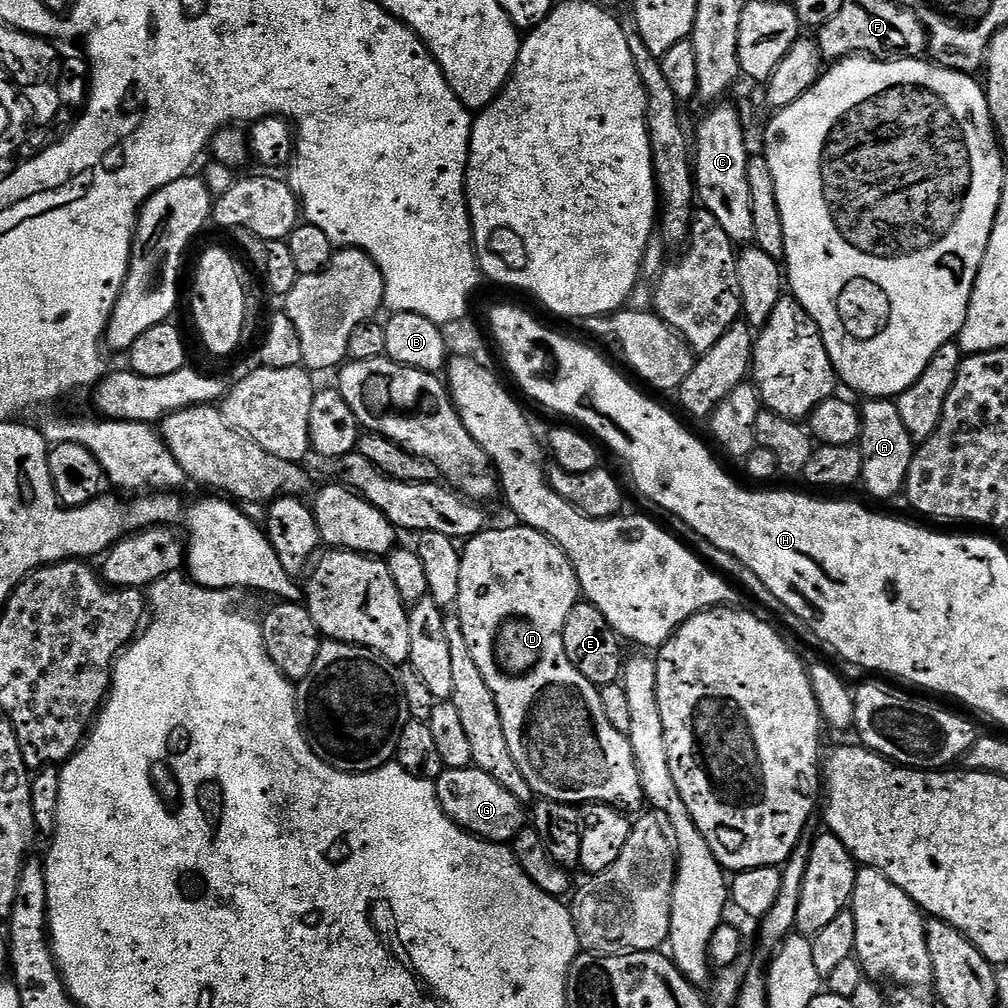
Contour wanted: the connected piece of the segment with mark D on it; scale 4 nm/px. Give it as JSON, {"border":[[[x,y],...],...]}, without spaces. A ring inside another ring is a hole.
{"border":[[[489,527],[463,545],[458,598],[454,605],[470,658],[474,658],[474,666],[478,666],[482,678],[486,678],[486,686],[490,686],[490,694],[498,704],[498,714],[502,714],[502,730],[506,730],[510,755],[518,762],[522,778],[530,782],[533,793],[541,800],[573,806],[611,804],[628,814],[639,813],[645,798],[634,750],[627,735],[606,722],[599,688],[586,682],[586,678],[570,666],[570,658],[566,658],[562,646],[566,614],[574,610],[582,596],[574,566],[546,534],[533,528],[515,527]]]}

